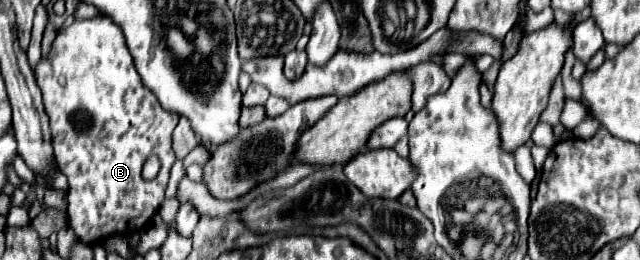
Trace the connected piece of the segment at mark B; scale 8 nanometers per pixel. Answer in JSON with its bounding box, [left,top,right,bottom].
[33,16,179,244]

